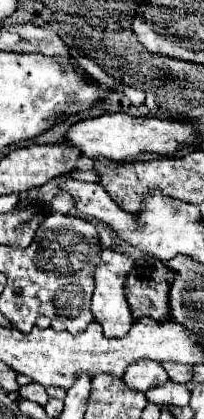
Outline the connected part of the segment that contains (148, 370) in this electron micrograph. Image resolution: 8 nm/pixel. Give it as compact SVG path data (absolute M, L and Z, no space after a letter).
M137 361L125 371L123 381L129 389L145 393L147 389L165 385L169 381L169 375L157 361Z

